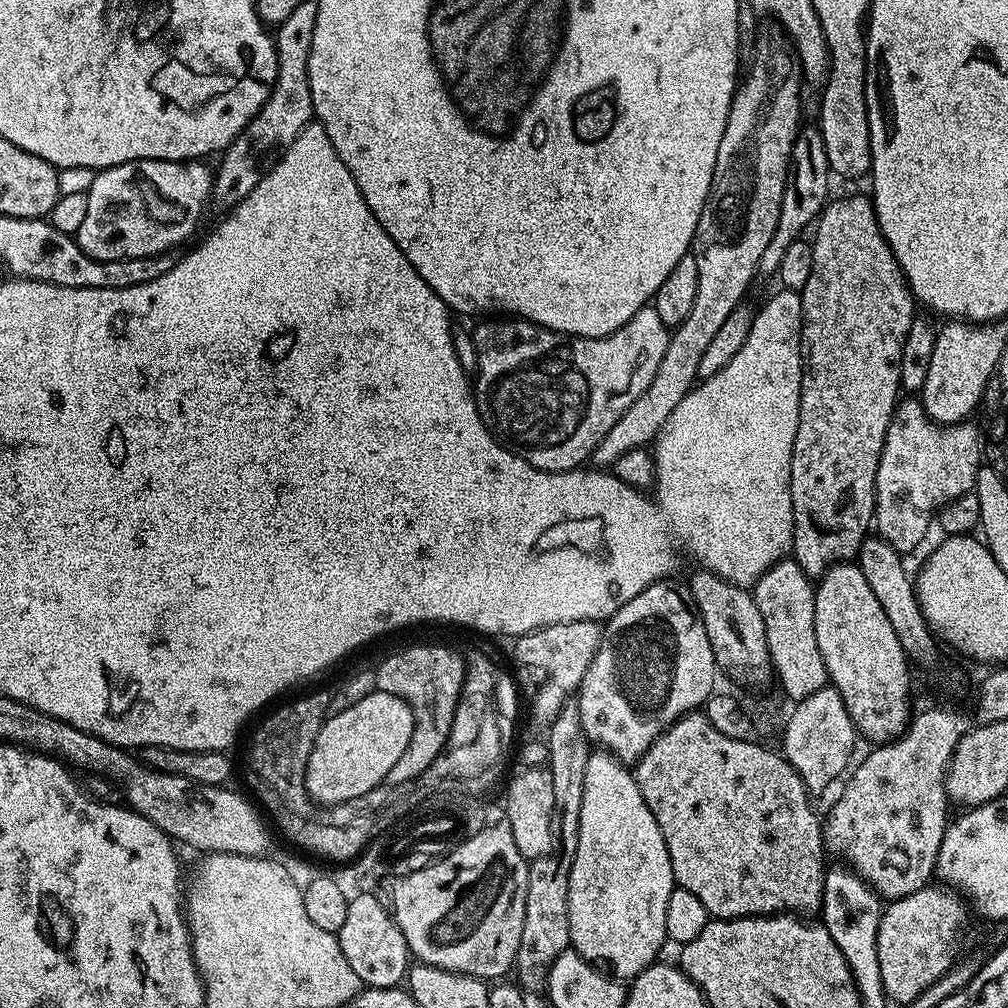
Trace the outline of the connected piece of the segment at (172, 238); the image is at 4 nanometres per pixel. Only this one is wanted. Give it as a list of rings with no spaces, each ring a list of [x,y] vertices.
[[[131,160],[125,164],[119,164],[113,168],[106,168],[97,171],[94,182],[88,191],[88,201],[86,202],[86,222],[78,226],[75,239],[78,241],[82,251],[89,252],[97,260],[117,260],[118,258],[146,258],[157,256],[169,250],[179,249],[179,244],[184,244],[196,232],[196,227],[200,224],[200,219],[204,216],[204,207],[209,207],[212,195],[212,181],[214,172],[211,167],[207,168],[204,162],[181,162],[178,160]]]

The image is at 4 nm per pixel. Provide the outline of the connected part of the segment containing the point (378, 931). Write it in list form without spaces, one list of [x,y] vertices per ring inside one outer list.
[[[365,891],[358,898],[348,901],[346,922],[342,922],[342,930],[338,934],[342,954],[346,954],[346,962],[354,974],[358,974],[361,985],[369,988],[395,988],[407,977],[410,967],[410,953],[406,946],[406,938],[402,938],[402,930],[398,930],[396,919],[392,917],[389,905],[384,904],[371,891]]]

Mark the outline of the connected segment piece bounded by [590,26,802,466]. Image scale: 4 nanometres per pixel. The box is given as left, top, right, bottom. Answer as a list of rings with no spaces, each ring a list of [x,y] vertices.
[[[771,26],[772,28],[761,27],[757,34],[756,49],[748,69],[748,77],[739,81],[736,89],[736,97],[732,100],[730,106],[730,114],[726,118],[726,130],[722,134],[722,143],[718,146],[718,162],[714,162],[714,178],[710,186],[710,194],[706,206],[702,210],[702,218],[698,218],[698,230],[692,239],[690,254],[698,262],[698,295],[694,298],[694,310],[690,310],[686,322],[682,322],[668,337],[668,345],[666,346],[666,354],[662,354],[662,366],[658,366],[658,374],[654,374],[654,382],[650,382],[650,386],[646,386],[646,390],[638,398],[634,398],[634,402],[630,406],[630,410],[626,410],[626,414],[622,414],[622,418],[618,418],[618,422],[614,422],[614,426],[610,426],[610,430],[606,434],[606,438],[602,438],[602,442],[598,442],[598,446],[592,451],[590,457],[591,463],[596,466],[612,466],[618,462],[618,458],[622,454],[629,453],[635,448],[643,448],[651,445],[655,441],[656,436],[662,430],[662,426],[666,422],[666,418],[670,418],[670,414],[674,414],[674,406],[678,406],[678,402],[682,402],[682,398],[686,398],[686,394],[694,387],[698,380],[698,362],[702,358],[703,352],[709,348],[710,342],[717,336],[718,330],[726,322],[726,318],[730,318],[730,314],[735,308],[741,307],[744,295],[748,292],[748,287],[752,284],[752,279],[757,279],[757,268],[762,252],[766,250],[766,246],[773,237],[775,227],[778,226],[779,211],[782,209],[782,198],[784,188],[787,185],[788,166],[791,162],[792,147],[795,144],[797,133],[802,128],[800,122],[800,84],[802,85],[802,73],[800,70],[799,59],[792,47],[784,29],[779,26]]]

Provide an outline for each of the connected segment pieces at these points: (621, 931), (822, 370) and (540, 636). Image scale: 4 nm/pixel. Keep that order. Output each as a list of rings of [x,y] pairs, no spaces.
[[[607,750],[589,751],[586,762],[586,782],[582,782],[582,814],[578,818],[578,846],[574,854],[574,862],[570,866],[570,882],[568,883],[568,917],[570,918],[570,938],[568,939],[571,951],[576,952],[587,960],[593,968],[621,981],[630,982],[642,970],[657,963],[660,947],[666,944],[668,931],[666,930],[666,902],[670,902],[670,894],[677,887],[676,879],[670,866],[670,854],[666,850],[666,838],[662,838],[662,830],[658,830],[658,822],[654,822],[654,814],[650,814],[650,806],[642,798],[642,790],[638,790],[633,769],[613,756]]]
[[[853,194],[833,199],[824,206],[824,211],[814,224],[816,237],[811,237],[810,243],[814,250],[814,270],[810,270],[810,278],[800,292],[800,301],[804,311],[804,325],[800,335],[802,349],[802,363],[804,377],[800,387],[800,421],[798,434],[794,438],[792,451],[792,477],[790,478],[790,498],[792,499],[792,513],[794,514],[794,534],[792,535],[791,555],[802,566],[808,576],[819,578],[832,567],[851,561],[859,553],[864,537],[869,535],[874,524],[876,514],[876,475],[878,462],[882,458],[882,446],[886,442],[886,430],[892,421],[892,415],[902,396],[900,387],[900,359],[902,346],[906,342],[906,334],[910,330],[912,321],[917,315],[918,305],[912,298],[903,270],[898,266],[882,230],[878,226],[876,212],[872,209],[872,201],[867,195]]]
[[[579,620],[569,624],[555,624],[536,628],[525,636],[515,637],[512,648],[512,664],[516,667],[514,679],[519,685],[523,699],[528,699],[532,716],[541,726],[547,726],[558,718],[558,714],[569,703],[568,696],[579,689],[590,662],[602,639],[602,628],[595,620]]]

